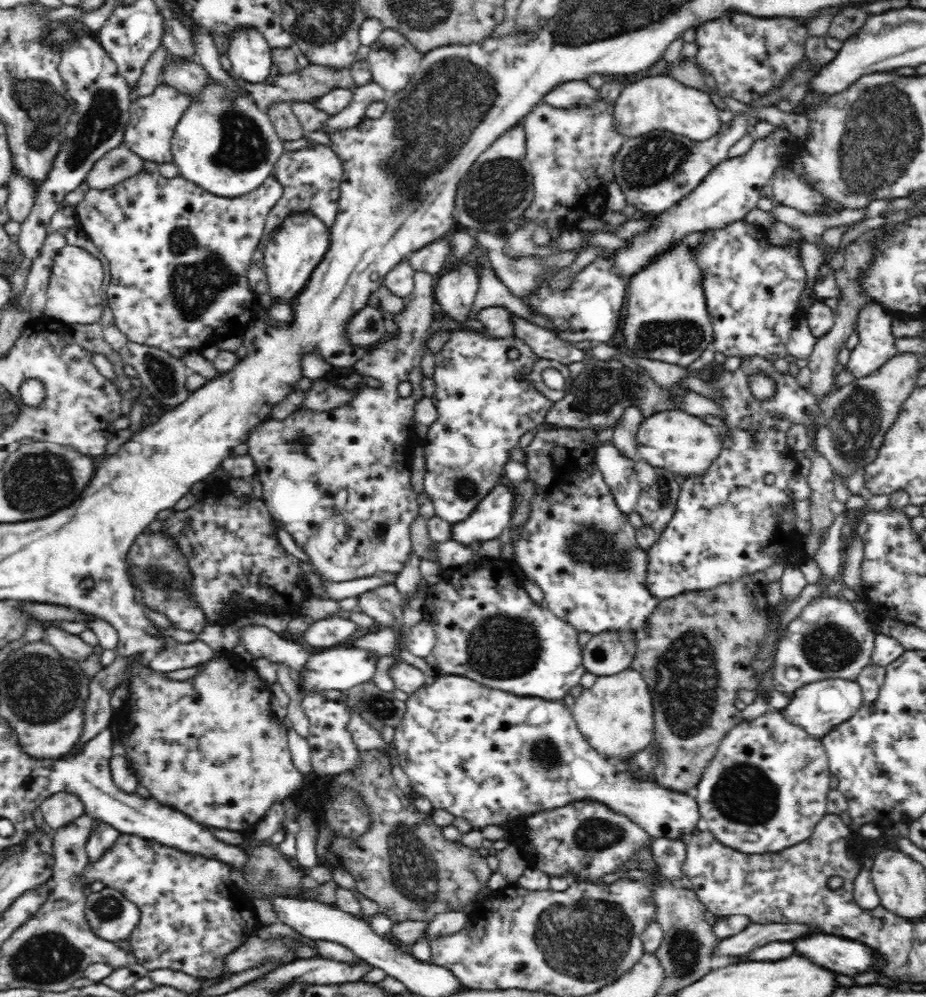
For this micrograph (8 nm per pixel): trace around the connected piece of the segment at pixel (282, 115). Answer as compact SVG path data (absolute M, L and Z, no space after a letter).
M274 99L265 108L270 121L281 140L296 140L306 135L291 109L291 103L284 99Z

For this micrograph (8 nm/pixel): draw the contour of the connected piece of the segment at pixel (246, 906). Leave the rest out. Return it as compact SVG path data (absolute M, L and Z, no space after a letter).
M120 833L116 843L106 851L100 861L94 867L88 866L82 884L95 880L122 891L128 899L140 907L142 915L140 924L133 930L128 941L137 961L146 965L148 969L170 967L200 981L228 975L226 960L230 954L234 954L240 946L264 929L251 909L252 899L248 898L232 880L231 870L228 867L220 862L180 852L160 842L134 834Z

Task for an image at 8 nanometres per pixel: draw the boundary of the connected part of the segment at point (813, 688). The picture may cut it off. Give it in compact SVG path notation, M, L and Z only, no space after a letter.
M823 678L804 683L793 690L789 696L788 704L774 711L785 721L819 738L830 732L836 725L848 720L848 717L859 714L864 707L863 692L857 679Z

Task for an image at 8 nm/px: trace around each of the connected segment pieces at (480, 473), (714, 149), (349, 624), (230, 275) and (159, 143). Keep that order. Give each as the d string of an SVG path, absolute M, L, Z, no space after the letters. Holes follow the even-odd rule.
M460 328L450 334L448 342L435 357L433 379L436 392L432 400L438 409L438 420L427 432L427 472L423 488L432 497L435 514L440 515L446 524L466 518L476 503L495 488L496 480L508 462L510 450L518 446L518 440L525 432L543 424L544 415L552 408L554 401L538 390L534 383L517 380L516 372L532 370L537 355L516 334L497 338L487 332ZM511 347L520 351L516 360L510 360L507 356Z
M739 113L736 117L736 123L721 127L714 136L704 140L690 139L666 129L624 139L613 154L611 170L626 204L636 208L638 217L643 217L646 214L660 216L682 202L718 164L729 158L727 154L730 147L746 139L748 118Z
M328 616L314 621L303 635L304 639L318 651L334 645L347 644L349 638L358 634L362 628L358 622L350 620L349 617Z
M160 171L142 173L124 180L122 184L116 184L108 190L98 190L88 188L84 198L74 205L74 211L77 216L78 226L88 234L92 242L104 253L111 266L111 280L105 292L106 305L111 308L113 318L118 329L130 340L148 347L158 348L160 351L168 354L172 359L186 364L187 357L201 352L206 347L216 345L218 341L228 337L236 331L241 331L253 322L260 314L257 306L254 290L248 283L248 269L252 262L254 247L258 244L262 225L266 218L266 213L270 207L278 200L281 188L279 182L274 176L270 176L256 190L239 197L228 198L214 194L203 186L189 181L186 177L177 176L174 178L165 178Z
M158 82L154 90L147 96L140 96L130 101L128 107L128 124L126 124L123 140L136 151L138 155L150 162L162 164L173 162L174 155L171 149L173 130L180 118L180 113L188 104L187 96L178 89Z

